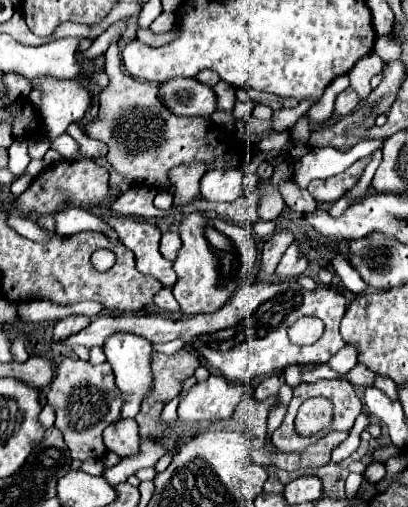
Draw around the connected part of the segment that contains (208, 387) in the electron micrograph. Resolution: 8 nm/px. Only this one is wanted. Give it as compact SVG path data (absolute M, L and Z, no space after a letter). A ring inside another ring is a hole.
M210 374L206 380L196 382L180 400L178 418L186 422L224 420L230 418L236 406L252 394L252 384L228 382L220 374Z

